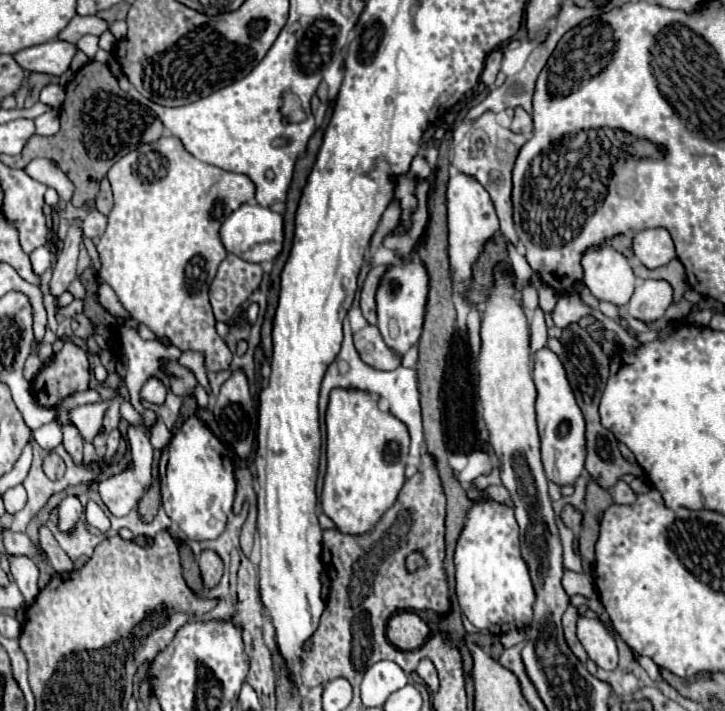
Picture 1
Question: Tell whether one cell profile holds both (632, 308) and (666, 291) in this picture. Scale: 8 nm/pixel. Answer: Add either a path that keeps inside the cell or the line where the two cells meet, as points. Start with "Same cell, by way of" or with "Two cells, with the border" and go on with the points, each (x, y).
Same cell, by way of (635, 304)

